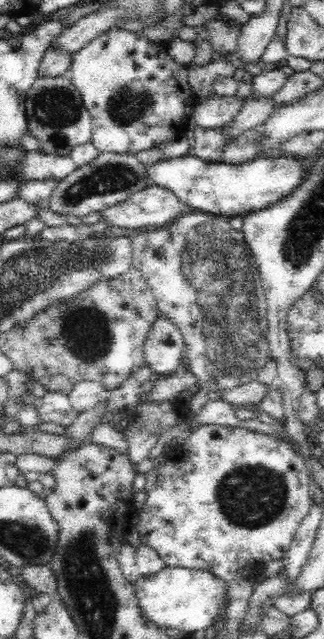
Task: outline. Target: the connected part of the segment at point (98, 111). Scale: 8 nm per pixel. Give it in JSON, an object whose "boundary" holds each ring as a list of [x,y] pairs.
{"boundary":[[[117,25],[107,29],[107,31],[103,31],[103,33],[99,33],[98,37],[93,38],[91,42],[87,42],[87,45],[73,54],[72,63],[66,76],[70,79],[71,84],[79,91],[82,97],[82,103],[92,117],[91,142],[94,143],[94,146],[100,153],[136,154],[140,151],[161,145],[161,143],[171,141],[172,138],[180,137],[185,131],[185,121],[183,121],[183,118],[185,117],[186,107],[196,102],[193,98],[192,88],[185,79],[184,69],[180,68],[179,64],[169,56],[167,43],[153,43],[147,37],[139,37],[139,35],[130,33],[125,29],[117,27]]]}

